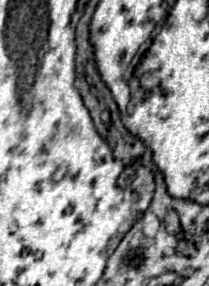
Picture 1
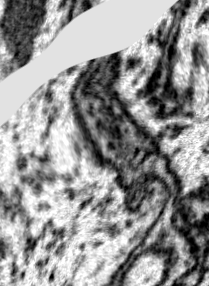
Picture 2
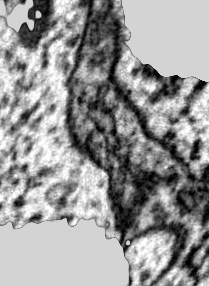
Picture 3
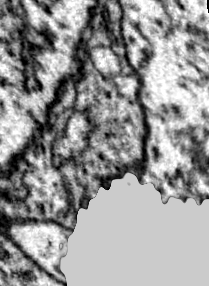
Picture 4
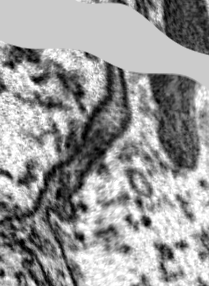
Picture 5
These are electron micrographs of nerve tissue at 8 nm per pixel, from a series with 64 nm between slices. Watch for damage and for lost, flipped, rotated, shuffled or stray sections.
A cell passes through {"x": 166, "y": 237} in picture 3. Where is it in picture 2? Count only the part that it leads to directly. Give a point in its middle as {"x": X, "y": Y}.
{"x": 147, "y": 273}

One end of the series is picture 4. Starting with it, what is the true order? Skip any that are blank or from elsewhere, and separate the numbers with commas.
4, 3, 2, 1, 5

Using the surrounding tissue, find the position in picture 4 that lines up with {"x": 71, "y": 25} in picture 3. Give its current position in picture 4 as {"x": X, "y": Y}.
{"x": 134, "y": 26}

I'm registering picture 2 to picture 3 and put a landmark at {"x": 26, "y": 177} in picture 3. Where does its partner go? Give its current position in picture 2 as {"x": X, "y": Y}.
{"x": 42, "y": 197}

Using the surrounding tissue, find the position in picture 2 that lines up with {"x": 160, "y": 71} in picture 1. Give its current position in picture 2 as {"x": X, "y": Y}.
{"x": 176, "y": 91}

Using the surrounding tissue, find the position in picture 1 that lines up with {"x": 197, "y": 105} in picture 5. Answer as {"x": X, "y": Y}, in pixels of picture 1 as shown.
{"x": 2, "y": 82}

